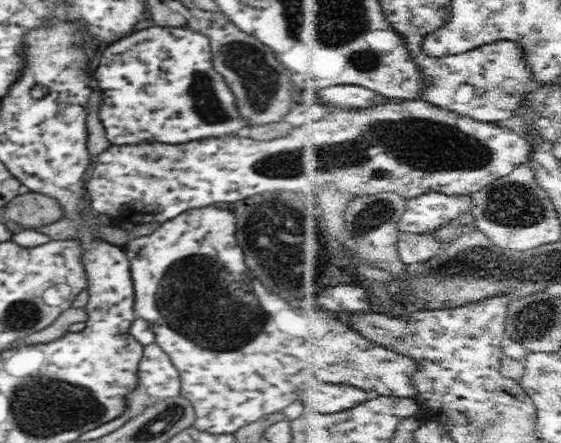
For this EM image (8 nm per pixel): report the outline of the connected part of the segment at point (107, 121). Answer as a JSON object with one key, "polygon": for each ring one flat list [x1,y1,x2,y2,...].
{"polygon":[[154,25,106,46,98,69,92,72,92,76,96,88,102,92,99,116,110,145,136,146,144,142,172,145,202,141,234,135,240,128,248,126,236,107,236,95,213,66,210,45,209,38,202,32]]}

